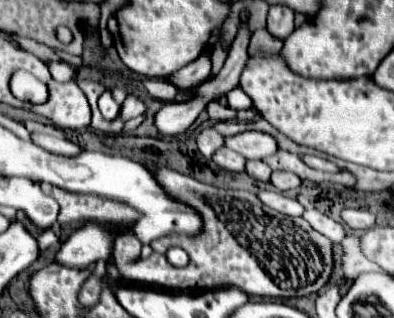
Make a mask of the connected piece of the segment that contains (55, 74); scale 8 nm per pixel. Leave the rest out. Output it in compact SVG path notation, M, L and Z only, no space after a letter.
M46 61L44 63L48 65L48 71L52 75L52 79L60 81L60 83L66 83L66 81L74 81L76 79L76 71L70 69L70 65L66 63L60 63L60 61Z

